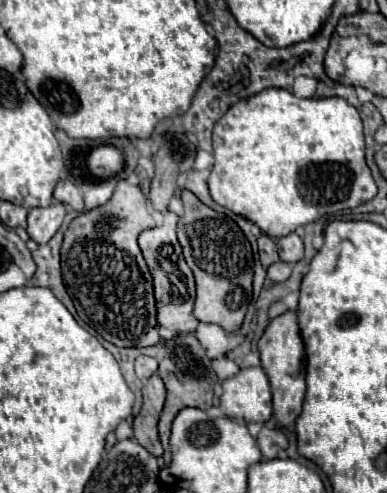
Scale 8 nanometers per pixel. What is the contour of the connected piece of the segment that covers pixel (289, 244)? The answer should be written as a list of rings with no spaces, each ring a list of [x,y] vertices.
[[[295,232],[279,238],[277,246],[279,246],[279,258],[287,264],[295,264],[303,258],[303,240]]]

